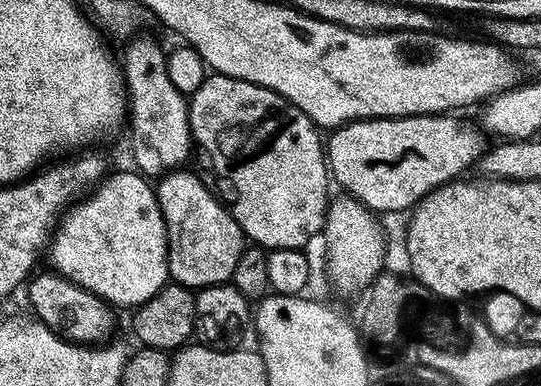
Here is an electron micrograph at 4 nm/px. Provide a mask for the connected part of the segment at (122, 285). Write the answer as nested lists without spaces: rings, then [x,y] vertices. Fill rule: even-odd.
[[[140,172],[106,176],[96,189],[78,200],[60,218],[51,241],[56,272],[82,288],[97,294],[113,307],[136,307],[147,303],[170,280],[169,232],[166,219],[157,202],[157,190]]]

